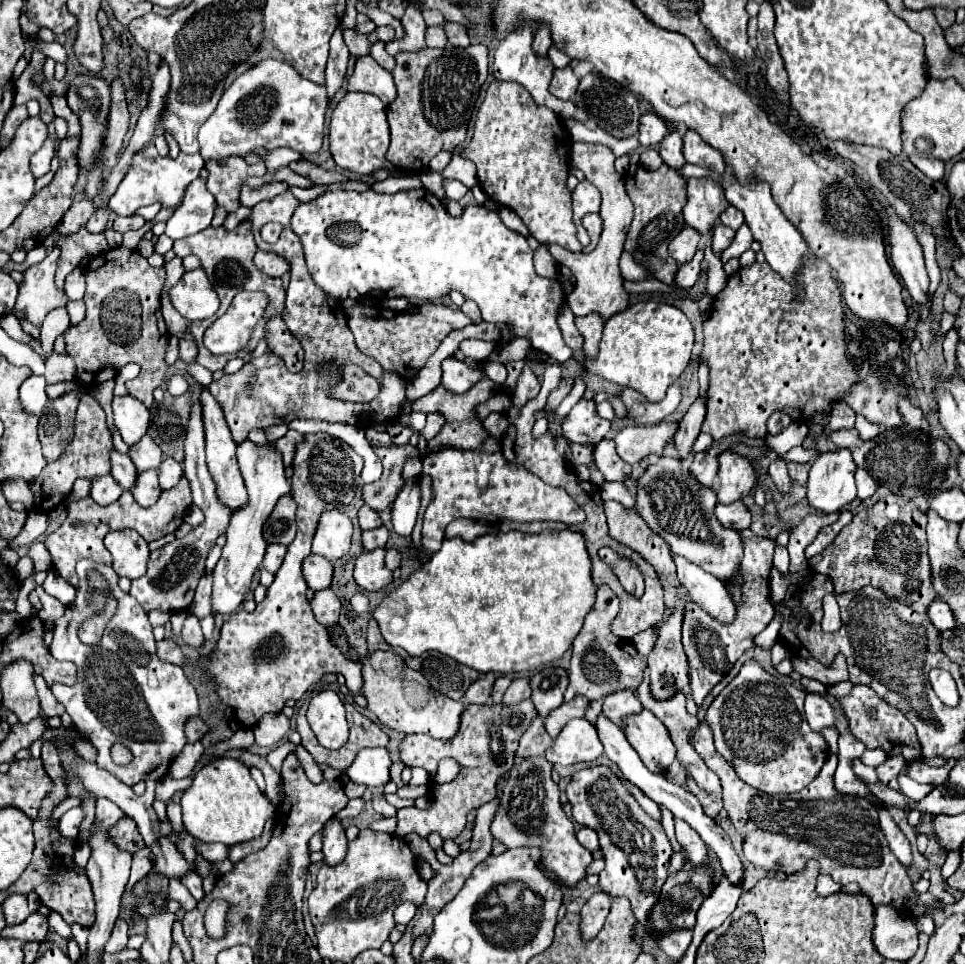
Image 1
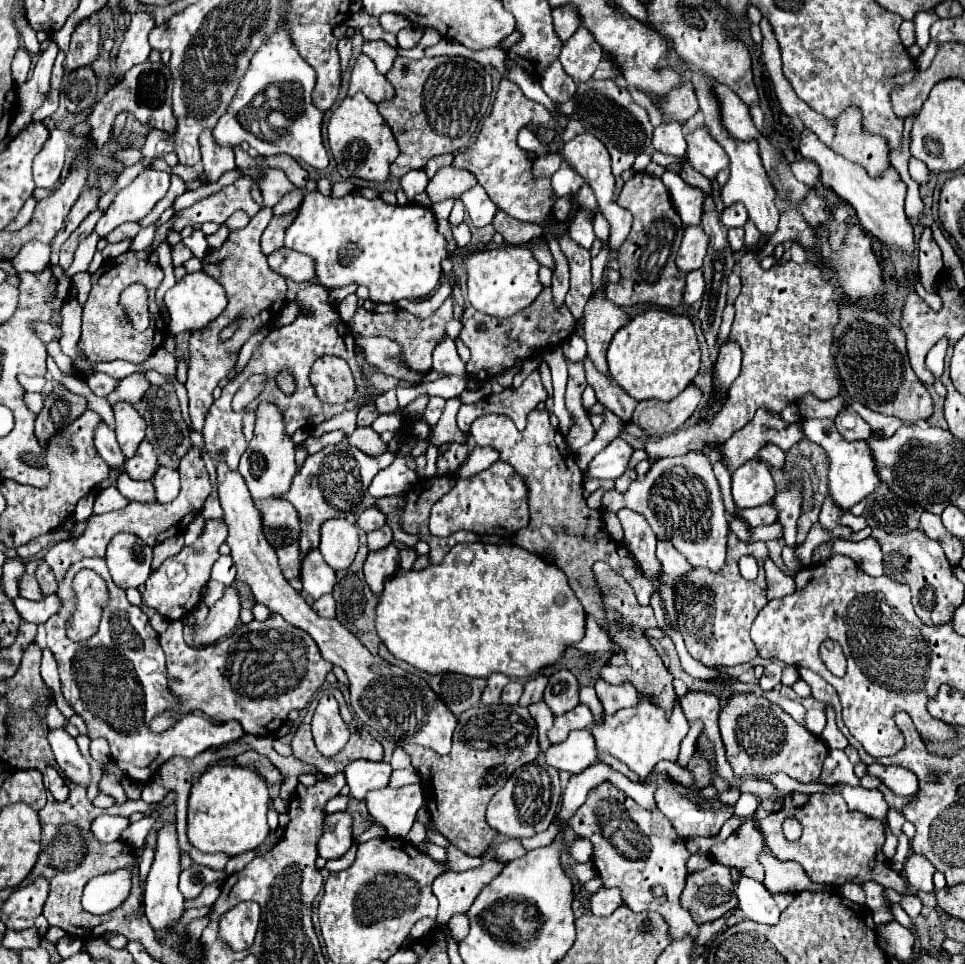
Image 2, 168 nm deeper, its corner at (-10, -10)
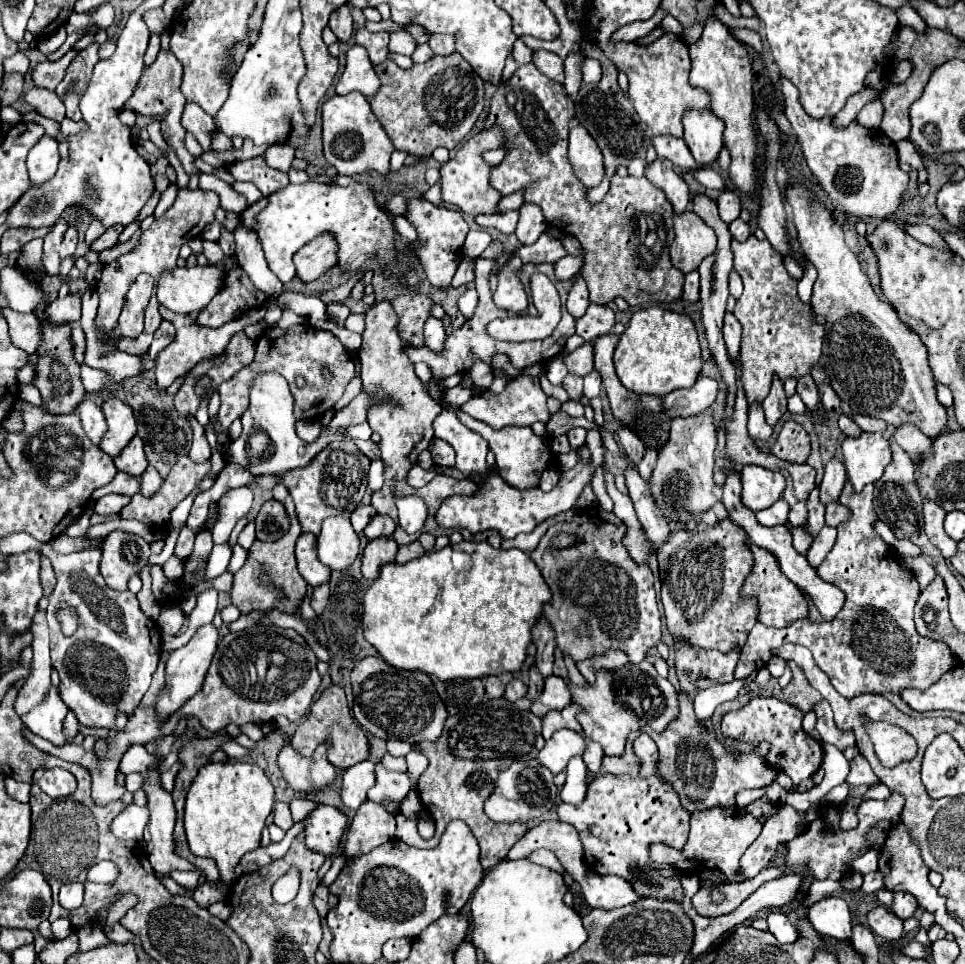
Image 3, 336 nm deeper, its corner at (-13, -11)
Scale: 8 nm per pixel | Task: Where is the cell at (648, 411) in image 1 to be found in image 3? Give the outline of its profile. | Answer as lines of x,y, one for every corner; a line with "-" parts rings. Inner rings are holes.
699,376
691,388
679,388
667,394
663,398
665,410
669,412
671,418
695,416
715,402
717,392
719,392
719,382
715,378

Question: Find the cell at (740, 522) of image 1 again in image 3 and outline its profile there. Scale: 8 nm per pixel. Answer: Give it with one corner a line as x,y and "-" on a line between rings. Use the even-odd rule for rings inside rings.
777,500
773,506
761,510
757,514
757,520
763,526
777,526
777,524
787,524
787,514
789,514
787,502
785,500

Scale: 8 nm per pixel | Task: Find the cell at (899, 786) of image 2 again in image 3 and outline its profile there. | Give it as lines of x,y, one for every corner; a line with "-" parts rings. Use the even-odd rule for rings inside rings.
855,756
851,762
851,770
849,770
849,776
845,778
847,784
851,786
859,786
859,784
865,784
865,786
871,786
871,784
877,784
877,776
873,776
873,770
871,766
867,764
867,760
863,760
863,756

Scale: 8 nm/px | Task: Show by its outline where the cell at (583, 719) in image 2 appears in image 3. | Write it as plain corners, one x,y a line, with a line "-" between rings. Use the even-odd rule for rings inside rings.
569,704
567,708
563,710
555,710
555,712
547,712
543,716
543,738
549,740
553,732
561,730
561,728
571,728
575,732
581,732
581,726
579,722
575,720
575,714
579,712
581,708
577,704

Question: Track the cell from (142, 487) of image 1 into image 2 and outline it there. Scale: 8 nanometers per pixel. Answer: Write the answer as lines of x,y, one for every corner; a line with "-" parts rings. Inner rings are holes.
120,475
120,479
116,481
118,491
128,499
128,501
136,501
136,503
154,503
156,495
154,495
154,487
152,481
134,481
128,475

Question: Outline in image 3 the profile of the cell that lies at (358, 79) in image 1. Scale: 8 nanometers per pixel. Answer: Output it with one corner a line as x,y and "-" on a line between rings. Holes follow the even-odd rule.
359,44
351,46
347,50
347,62
345,62
345,70
341,74
341,78
337,80
335,92
337,94
347,94
351,90
361,92
365,98
375,96
375,92
379,90
379,78
373,70
373,64
367,56
367,50

